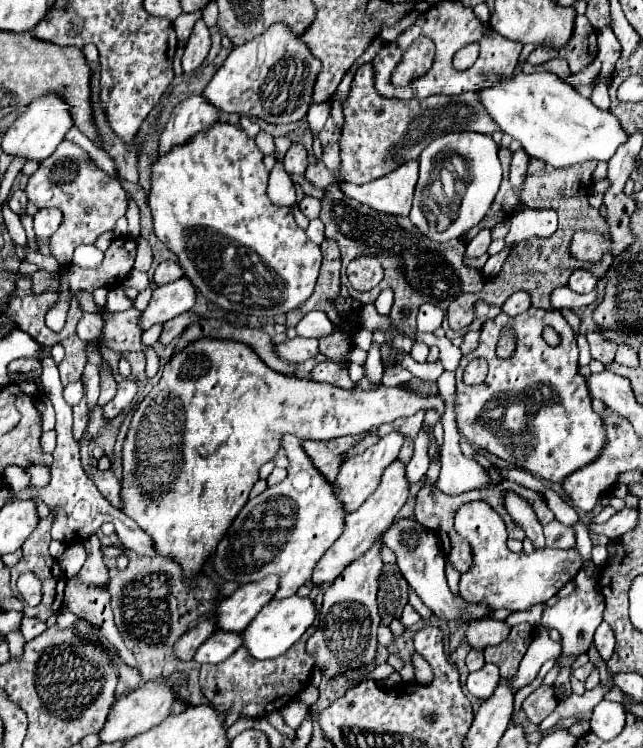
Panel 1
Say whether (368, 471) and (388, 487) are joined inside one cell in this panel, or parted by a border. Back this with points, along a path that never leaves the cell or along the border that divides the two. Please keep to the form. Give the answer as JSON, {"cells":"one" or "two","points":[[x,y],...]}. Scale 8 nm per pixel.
{"cells":"two","points":[[346,515],[352,514],[361,507],[361,504],[377,489],[381,476],[387,469],[387,466],[397,459]]}

